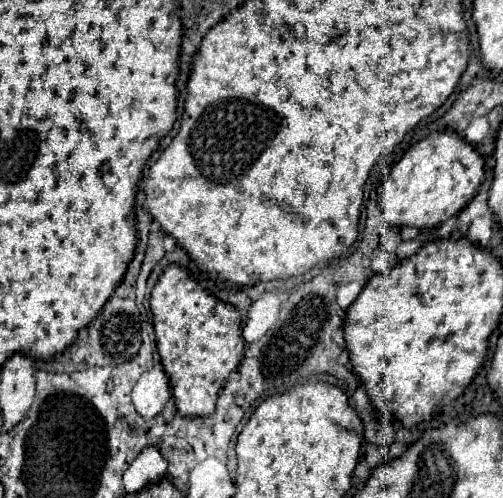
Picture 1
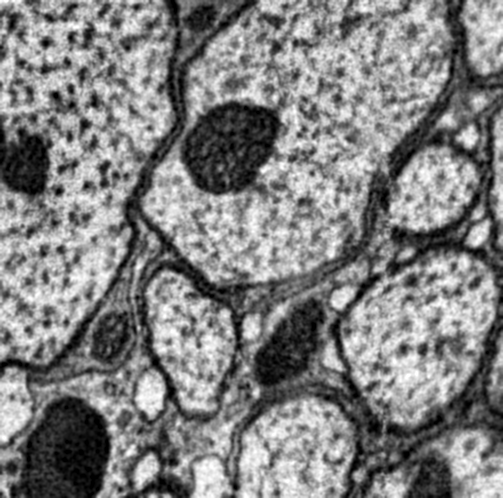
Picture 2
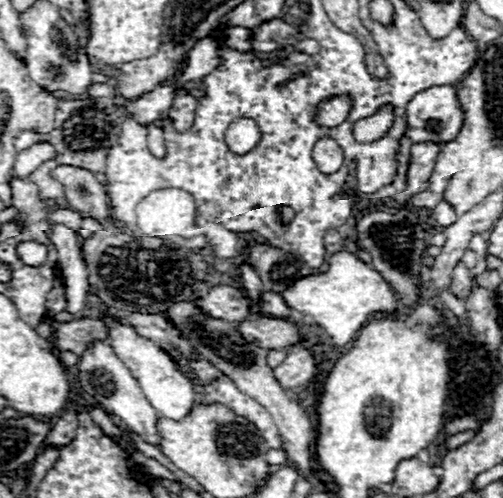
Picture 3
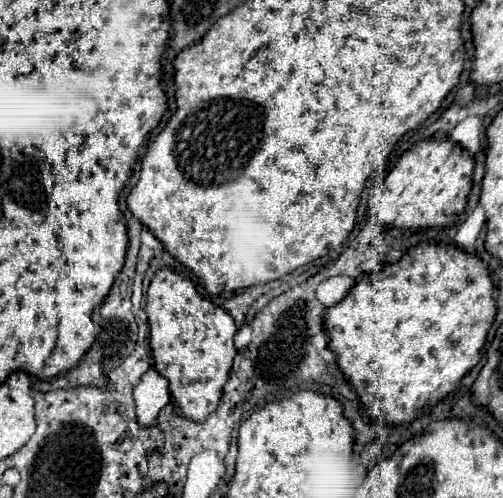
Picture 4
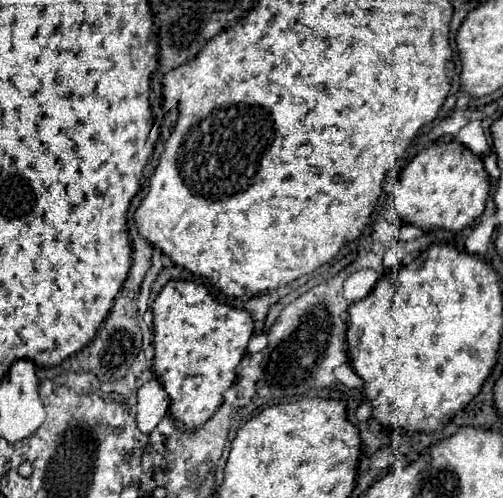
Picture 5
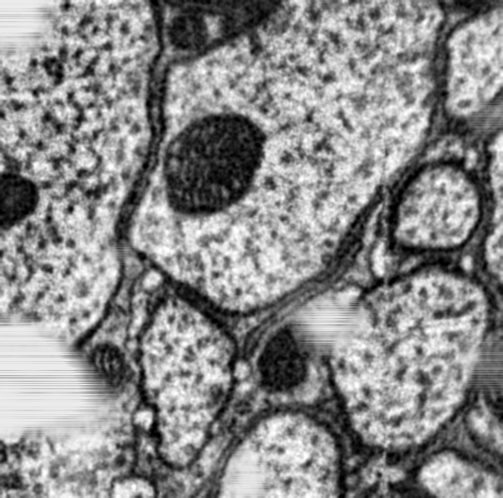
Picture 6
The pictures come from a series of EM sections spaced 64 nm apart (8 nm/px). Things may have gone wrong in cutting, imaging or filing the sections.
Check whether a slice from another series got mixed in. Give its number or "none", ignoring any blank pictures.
3

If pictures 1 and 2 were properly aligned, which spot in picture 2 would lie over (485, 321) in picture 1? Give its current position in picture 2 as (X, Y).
(484, 318)

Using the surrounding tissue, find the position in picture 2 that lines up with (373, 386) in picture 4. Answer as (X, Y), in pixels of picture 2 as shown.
(378, 397)

